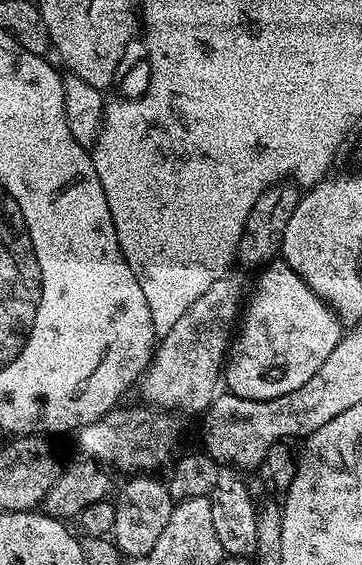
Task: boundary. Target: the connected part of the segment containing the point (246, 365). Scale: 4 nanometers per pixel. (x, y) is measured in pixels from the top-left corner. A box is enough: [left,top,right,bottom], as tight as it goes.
[233,259,345,400]

